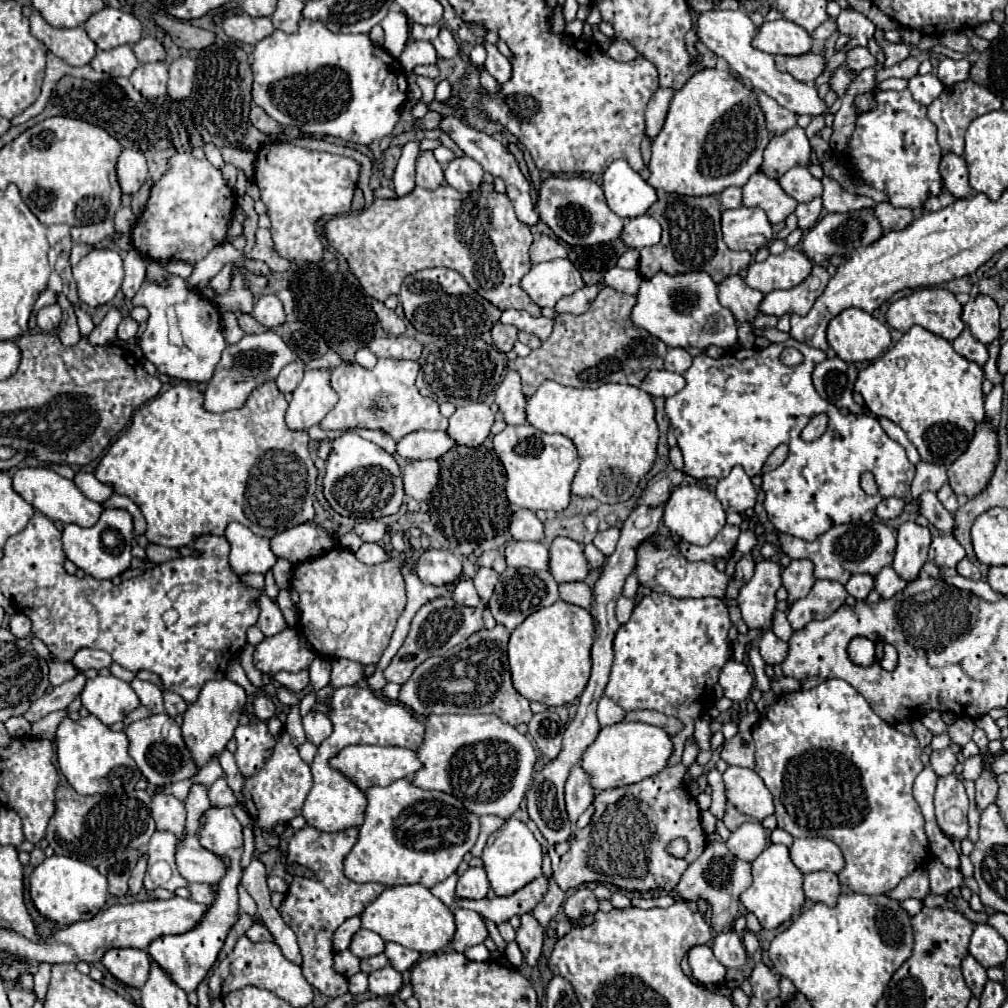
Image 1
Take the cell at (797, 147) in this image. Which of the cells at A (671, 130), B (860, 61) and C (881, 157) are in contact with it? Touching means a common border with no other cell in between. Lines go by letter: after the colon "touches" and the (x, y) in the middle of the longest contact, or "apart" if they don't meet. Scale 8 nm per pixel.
A: touches (763, 152)
B: apart
C: apart

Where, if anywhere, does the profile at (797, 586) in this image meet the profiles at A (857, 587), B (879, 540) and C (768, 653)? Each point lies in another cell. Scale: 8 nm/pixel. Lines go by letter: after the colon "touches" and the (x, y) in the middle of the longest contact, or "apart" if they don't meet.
A: apart
B: touches (811, 561)
C: apart

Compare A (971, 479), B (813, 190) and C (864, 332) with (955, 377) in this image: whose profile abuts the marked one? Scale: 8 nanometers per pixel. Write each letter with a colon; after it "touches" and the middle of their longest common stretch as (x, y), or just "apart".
A: touches (968, 443)
B: apart
C: touches (883, 352)

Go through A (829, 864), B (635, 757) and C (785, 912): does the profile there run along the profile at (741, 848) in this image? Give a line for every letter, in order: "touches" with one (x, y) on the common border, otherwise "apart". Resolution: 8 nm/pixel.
A: apart
B: apart
C: touches (759, 854)

